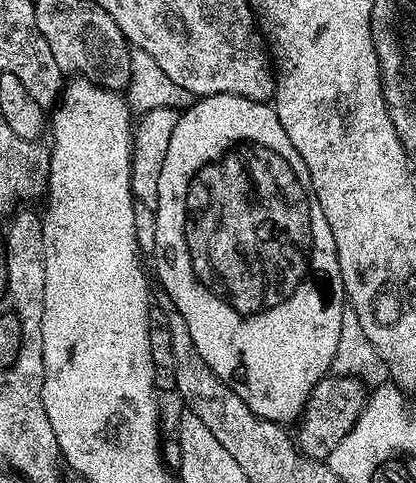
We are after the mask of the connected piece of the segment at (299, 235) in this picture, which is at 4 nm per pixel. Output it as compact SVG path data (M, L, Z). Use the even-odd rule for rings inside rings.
M234 94L198 97L175 124L175 133L163 159L163 172L159 172L159 204L155 217L153 262L157 265L160 289L173 301L173 309L183 316L187 332L191 332L191 340L195 340L195 348L199 348L199 356L211 364L211 372L215 372L223 384L232 388L245 401L247 408L251 408L251 412L272 422L296 423L305 410L313 385L330 373L347 299L335 252L335 236L331 236L327 216L323 216L323 208L319 208L307 164L303 164L303 156L295 152L295 144L291 144L287 132L283 132L276 109L269 102L256 102Z

